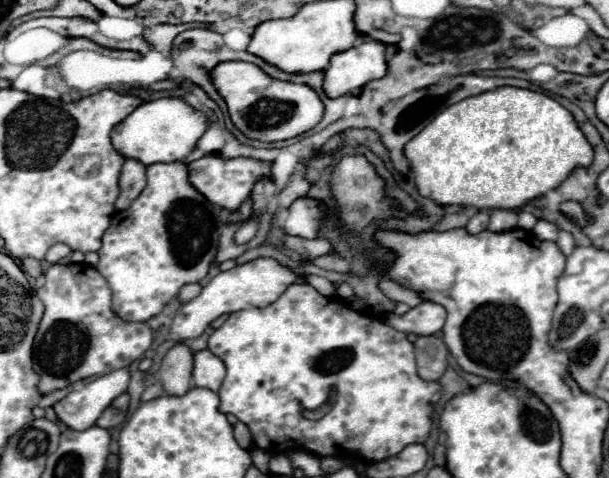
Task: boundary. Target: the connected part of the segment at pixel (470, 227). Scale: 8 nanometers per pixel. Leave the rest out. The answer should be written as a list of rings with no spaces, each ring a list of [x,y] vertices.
[[[477,212],[465,226],[465,230],[469,234],[479,234],[483,230],[487,230],[487,224],[489,224],[489,212]]]

